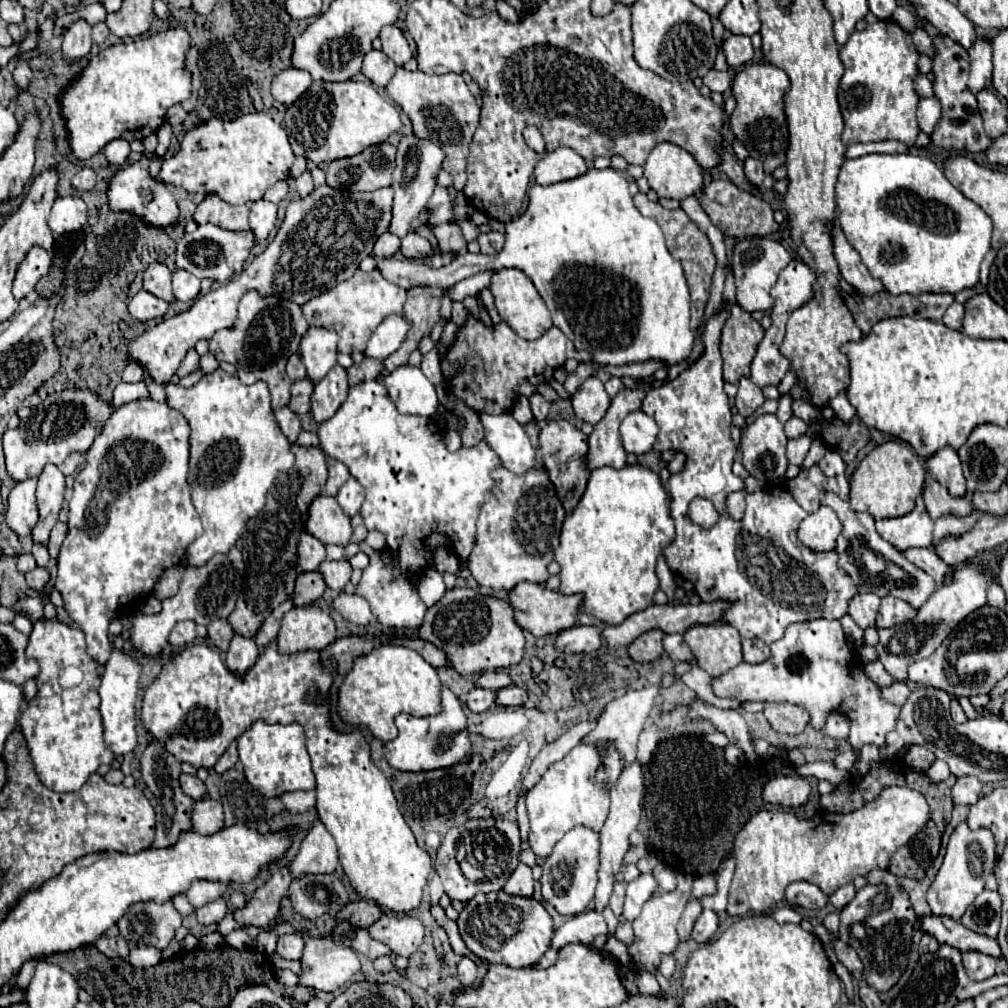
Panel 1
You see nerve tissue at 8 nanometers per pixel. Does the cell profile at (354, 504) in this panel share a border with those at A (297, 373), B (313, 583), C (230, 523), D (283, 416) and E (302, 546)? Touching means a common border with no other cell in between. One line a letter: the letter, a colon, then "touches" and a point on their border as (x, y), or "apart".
A: apart
B: apart
C: apart
D: apart
E: apart

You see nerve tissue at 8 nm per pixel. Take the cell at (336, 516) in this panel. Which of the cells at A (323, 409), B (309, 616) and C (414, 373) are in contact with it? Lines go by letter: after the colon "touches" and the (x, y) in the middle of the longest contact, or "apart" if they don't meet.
A: apart
B: apart
C: apart

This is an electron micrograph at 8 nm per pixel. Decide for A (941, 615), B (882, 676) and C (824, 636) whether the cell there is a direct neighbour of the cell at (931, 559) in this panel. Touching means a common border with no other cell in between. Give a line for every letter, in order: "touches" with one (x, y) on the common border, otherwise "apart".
A: touches (945, 579)
B: apart
C: apart

